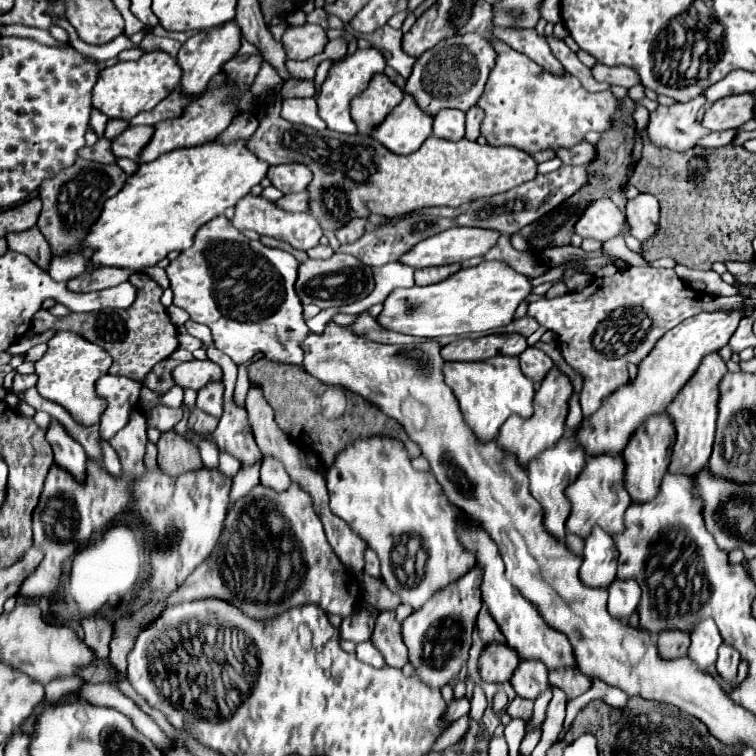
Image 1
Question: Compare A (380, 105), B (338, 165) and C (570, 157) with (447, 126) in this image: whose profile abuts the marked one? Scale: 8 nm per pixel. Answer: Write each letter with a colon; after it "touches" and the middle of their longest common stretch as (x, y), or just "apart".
A: apart
B: touches (447, 139)
C: apart

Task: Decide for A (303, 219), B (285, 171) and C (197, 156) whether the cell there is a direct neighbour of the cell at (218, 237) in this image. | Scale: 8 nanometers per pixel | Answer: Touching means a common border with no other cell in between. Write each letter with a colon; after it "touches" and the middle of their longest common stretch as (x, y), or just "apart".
A: touches (235, 226)
B: apart
C: touches (197, 230)

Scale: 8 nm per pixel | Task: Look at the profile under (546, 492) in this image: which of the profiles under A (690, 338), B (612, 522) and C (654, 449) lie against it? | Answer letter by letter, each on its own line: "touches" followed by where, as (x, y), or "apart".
A: touches (579, 443)
B: touches (567, 498)
C: apart

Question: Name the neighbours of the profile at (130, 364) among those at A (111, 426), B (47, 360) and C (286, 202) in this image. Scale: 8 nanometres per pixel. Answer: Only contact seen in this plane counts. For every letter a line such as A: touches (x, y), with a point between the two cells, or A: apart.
A: touches (121, 375)
B: touches (92, 342)
C: apart

